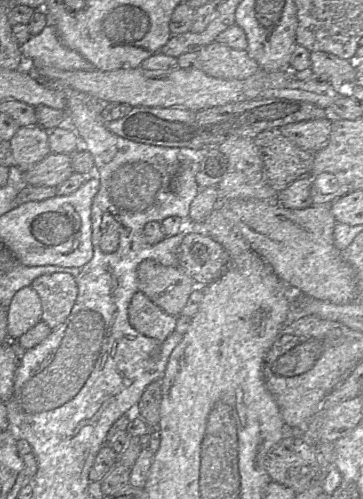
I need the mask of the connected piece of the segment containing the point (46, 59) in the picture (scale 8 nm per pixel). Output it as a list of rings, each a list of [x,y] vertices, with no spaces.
[[[46,25],[40,33],[38,33],[37,35],[31,35],[30,38],[20,46],[20,51],[23,55],[26,65],[32,65],[30,70],[32,70],[34,66],[50,66],[66,71],[92,70],[94,68],[92,64],[88,60],[86,60],[81,54],[69,49],[60,41],[53,25]]]

